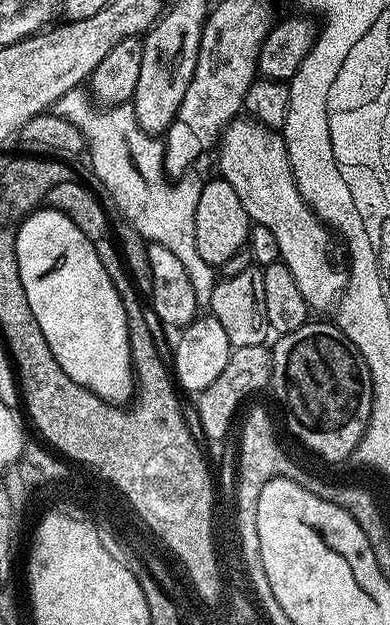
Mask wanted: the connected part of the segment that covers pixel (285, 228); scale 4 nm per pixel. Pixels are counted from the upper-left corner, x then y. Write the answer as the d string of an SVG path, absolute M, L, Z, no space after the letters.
M238 118L231 121L222 132L216 152L217 164L221 167L220 179L231 182L231 186L235 186L235 194L239 194L239 202L243 202L243 210L247 210L250 221L253 224L267 226L267 230L271 230L271 235L277 239L279 245L280 263L285 264L287 270L291 270L291 278L295 278L295 286L299 286L299 294L303 294L303 302L307 302L307 306L314 313L325 312L328 308L330 311L341 299L341 294L349 281L347 252L331 231L330 225L324 224L310 210L307 202L303 202L291 170L284 135L278 129L263 126L252 118Z

